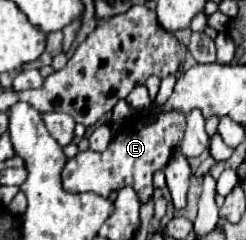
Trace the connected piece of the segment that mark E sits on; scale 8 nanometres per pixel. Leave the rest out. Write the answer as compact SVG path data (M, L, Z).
M179 111L159 113L155 123L149 127L143 125L143 117L135 117L129 123L121 125L121 133L109 143L103 153L83 151L77 153L75 159L69 159L63 169L63 187L71 193L93 191L101 197L109 197L113 189L121 189L131 185L141 201L147 201L153 195L153 173L163 169L171 159L173 149L181 143L185 131L185 115Z

